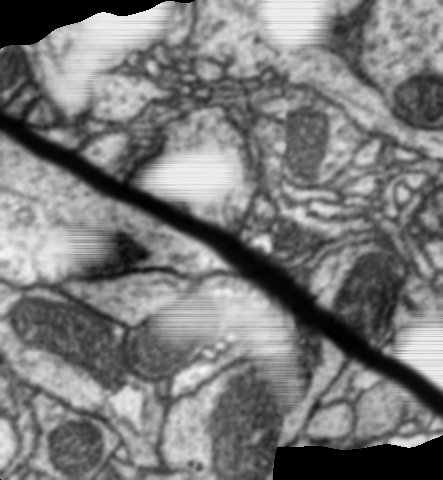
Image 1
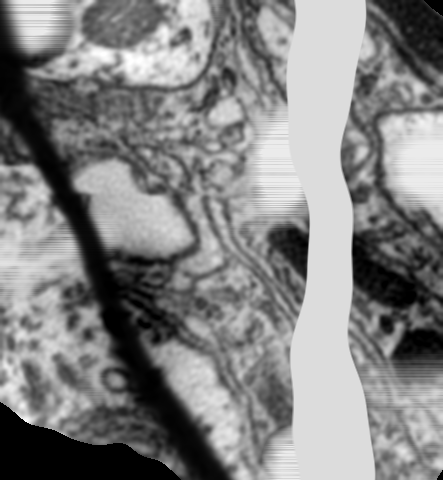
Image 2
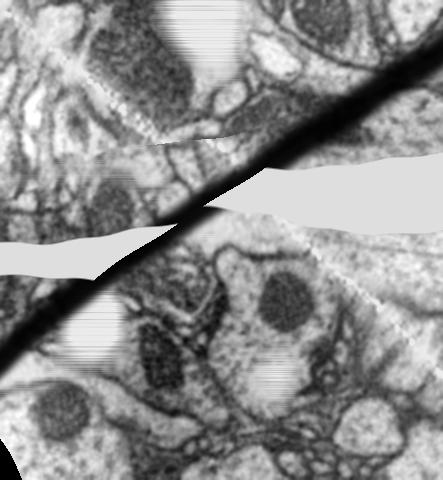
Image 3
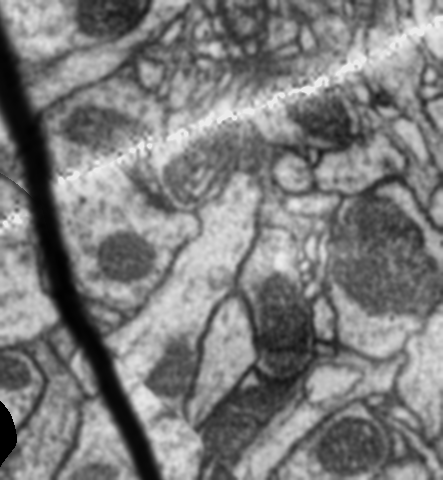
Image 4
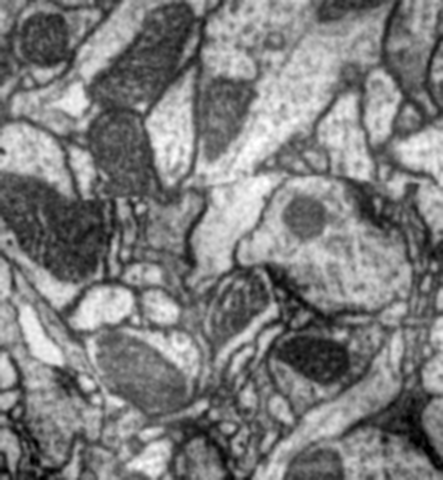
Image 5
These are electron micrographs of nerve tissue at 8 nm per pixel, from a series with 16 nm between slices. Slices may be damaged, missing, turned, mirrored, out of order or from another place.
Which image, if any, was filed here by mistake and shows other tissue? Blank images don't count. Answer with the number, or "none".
2

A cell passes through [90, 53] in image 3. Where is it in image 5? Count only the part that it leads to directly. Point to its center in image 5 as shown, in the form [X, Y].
[50, 213]

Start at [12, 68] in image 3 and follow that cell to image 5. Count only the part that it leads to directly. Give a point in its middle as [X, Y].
[7, 378]

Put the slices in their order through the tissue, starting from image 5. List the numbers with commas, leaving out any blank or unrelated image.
5, 1, 4, 3

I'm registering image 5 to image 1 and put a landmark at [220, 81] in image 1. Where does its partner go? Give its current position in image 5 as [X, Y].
[433, 304]

